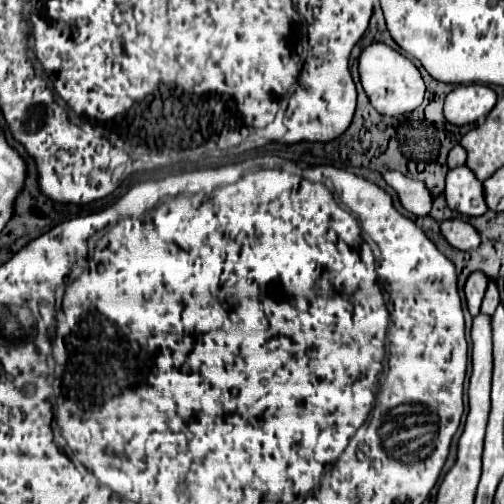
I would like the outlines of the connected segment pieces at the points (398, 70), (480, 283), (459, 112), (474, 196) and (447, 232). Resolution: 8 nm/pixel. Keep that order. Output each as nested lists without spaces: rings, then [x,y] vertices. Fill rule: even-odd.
[[[372,43],[366,49],[362,49],[358,57],[358,73],[360,73],[360,83],[372,107],[380,115],[408,113],[408,111],[414,111],[422,103],[426,87],[424,87],[418,67],[410,59],[406,59],[402,53],[394,51],[392,47],[384,43]]]
[[[474,271],[474,273],[468,277],[468,281],[466,281],[464,295],[466,295],[466,303],[468,303],[468,309],[470,309],[472,317],[476,317],[476,315],[480,313],[480,303],[482,303],[486,285],[488,285],[488,277],[482,275],[480,271]]]
[[[458,85],[446,97],[444,117],[454,125],[476,123],[490,113],[496,99],[496,93],[486,85]]]
[[[466,165],[454,167],[448,171],[444,195],[446,195],[448,207],[464,215],[476,217],[488,211],[484,201],[484,183]]]
[[[444,219],[440,229],[442,229],[442,235],[448,239],[448,243],[456,245],[456,249],[460,251],[470,251],[480,245],[478,229],[462,219]]]

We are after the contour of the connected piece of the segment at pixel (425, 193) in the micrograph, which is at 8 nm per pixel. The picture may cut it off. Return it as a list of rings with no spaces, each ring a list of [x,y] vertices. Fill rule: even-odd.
[[[386,171],[384,179],[390,187],[396,189],[398,199],[406,211],[410,211],[412,215],[418,215],[418,217],[424,217],[430,213],[434,197],[432,197],[432,191],[426,187],[426,183],[410,179],[410,177],[402,175],[400,171]]]

